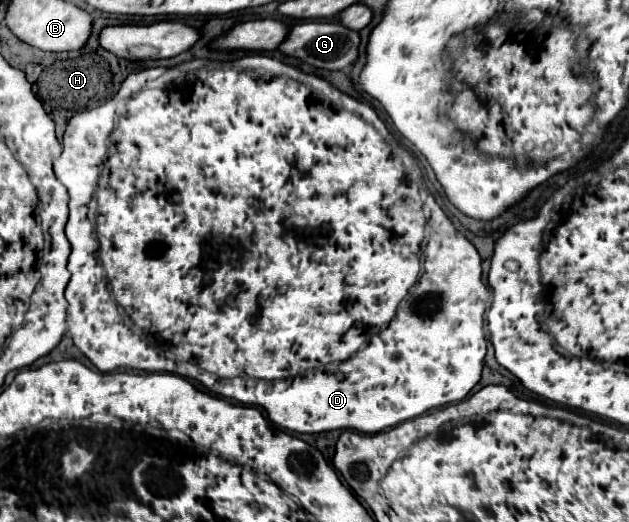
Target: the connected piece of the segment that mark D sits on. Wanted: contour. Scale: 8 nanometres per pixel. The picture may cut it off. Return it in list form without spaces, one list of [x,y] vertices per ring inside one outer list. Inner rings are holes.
[[[263,54],[245,55],[240,59],[223,63],[213,60],[193,60],[193,62],[179,64],[175,68],[156,67],[151,70],[143,70],[143,72],[131,74],[129,78],[126,78],[118,94],[121,94],[121,98],[125,98],[126,102],[123,101],[124,99],[119,99],[116,94],[102,105],[85,109],[85,112],[79,112],[69,120],[67,130],[63,134],[63,152],[53,164],[57,180],[69,190],[69,196],[71,196],[67,238],[73,246],[73,252],[71,252],[69,264],[67,264],[67,268],[71,272],[71,280],[65,290],[65,298],[69,302],[69,310],[67,310],[69,334],[71,334],[75,346],[101,372],[111,372],[111,370],[129,366],[129,368],[147,370],[147,372],[163,372],[165,370],[165,372],[179,374],[179,376],[187,378],[187,368],[183,368],[181,362],[197,364],[201,370],[207,370],[207,372],[199,372],[199,382],[209,392],[213,392],[221,398],[227,398],[227,400],[237,400],[241,404],[263,406],[267,410],[271,422],[275,422],[277,426],[281,426],[285,430],[301,432],[301,434],[303,432],[317,434],[317,432],[329,432],[329,430],[355,430],[355,432],[363,432],[363,434],[377,434],[377,432],[397,426],[405,420],[417,418],[417,416],[429,412],[431,408],[439,408],[439,406],[445,406],[451,402],[461,402],[473,390],[473,386],[479,382],[481,370],[483,370],[483,358],[485,358],[483,322],[485,311],[491,302],[491,291],[487,285],[483,284],[483,278],[481,278],[481,256],[475,250],[475,246],[463,234],[459,234],[455,230],[455,226],[451,224],[451,220],[447,218],[443,209],[439,208],[433,194],[425,185],[422,170],[415,159],[409,156],[407,150],[401,150],[397,146],[397,140],[369,104],[357,102],[355,98],[339,92],[337,88],[333,88],[327,80],[323,80],[319,76],[305,74],[295,66],[287,66],[279,60],[263,56]],[[155,78],[159,78],[157,86],[145,88],[145,84]],[[97,186],[99,186],[99,190],[97,190],[95,230],[93,230],[93,224],[89,220],[89,202],[91,202],[91,196]],[[413,284],[415,284],[415,298],[425,300],[425,302],[415,302],[415,304],[419,304],[415,308],[411,306],[411,302],[407,298],[403,300],[403,296],[407,296],[407,292]],[[429,294],[439,298],[437,312],[435,312],[435,308],[429,310]],[[117,304],[123,306],[123,310],[127,312],[127,316],[131,318],[135,328],[139,328],[141,336],[131,332],[123,324]],[[333,360],[335,362],[345,360],[345,362],[341,366],[337,366],[335,370],[326,372],[323,366]]]

